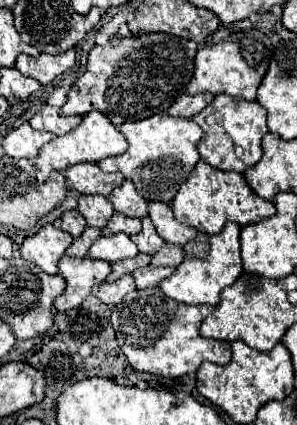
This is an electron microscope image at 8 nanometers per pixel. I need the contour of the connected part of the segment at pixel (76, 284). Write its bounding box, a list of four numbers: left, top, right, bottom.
[55,256,111,312]

